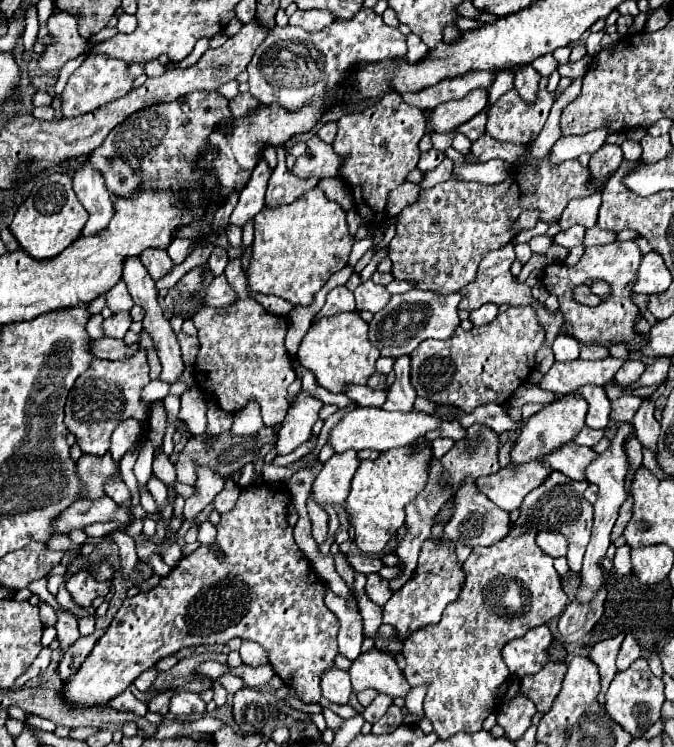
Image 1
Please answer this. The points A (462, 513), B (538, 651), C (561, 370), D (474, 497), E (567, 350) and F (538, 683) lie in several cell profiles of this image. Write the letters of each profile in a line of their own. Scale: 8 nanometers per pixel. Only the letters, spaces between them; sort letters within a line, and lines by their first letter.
A D
B
C
E
F

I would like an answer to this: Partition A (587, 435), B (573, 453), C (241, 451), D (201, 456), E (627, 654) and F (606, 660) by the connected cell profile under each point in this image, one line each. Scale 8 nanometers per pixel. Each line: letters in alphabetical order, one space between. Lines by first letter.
A
B
C D
E
F

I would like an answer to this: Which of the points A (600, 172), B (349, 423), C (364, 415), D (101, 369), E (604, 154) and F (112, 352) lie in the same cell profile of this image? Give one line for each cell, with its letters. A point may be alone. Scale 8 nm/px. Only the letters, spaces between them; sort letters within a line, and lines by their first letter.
A E
B C
D
F

